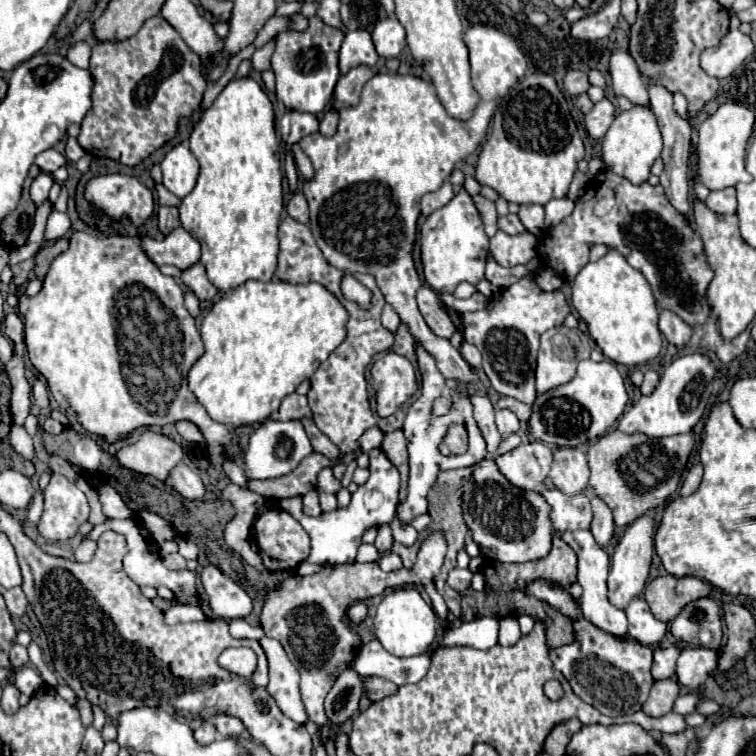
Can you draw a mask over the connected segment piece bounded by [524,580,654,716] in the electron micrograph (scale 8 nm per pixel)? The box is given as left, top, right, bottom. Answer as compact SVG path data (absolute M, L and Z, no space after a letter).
M534 580L530 586L524 588L526 594L536 596L538 600L548 602L562 614L574 620L576 630L576 642L560 646L550 650L550 658L554 662L554 668L564 674L564 678L570 682L572 692L600 710L606 716L622 716L622 714L634 714L642 708L642 704L648 698L648 692L654 684L654 678L650 674L652 666L652 650L644 644L638 644L634 640L618 640L612 634L602 632L600 628L592 626L588 620L582 618L578 602L564 592L560 586L548 582L548 580Z

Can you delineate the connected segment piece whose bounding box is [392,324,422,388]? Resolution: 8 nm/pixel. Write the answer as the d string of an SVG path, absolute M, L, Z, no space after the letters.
M400 324L394 336L396 336L396 342L394 342L394 346L392 346L392 352L396 352L396 354L402 354L402 356L406 356L406 358L408 358L412 364L416 364L416 379L419 388L421 388L422 377L417 367L417 356L416 352L414 352L414 338L412 338L412 334L410 334L408 326Z

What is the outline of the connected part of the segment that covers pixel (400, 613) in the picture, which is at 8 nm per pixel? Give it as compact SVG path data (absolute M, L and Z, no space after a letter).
M398 588L384 596L374 616L374 634L394 656L418 656L430 650L436 638L436 614L432 606L414 588Z

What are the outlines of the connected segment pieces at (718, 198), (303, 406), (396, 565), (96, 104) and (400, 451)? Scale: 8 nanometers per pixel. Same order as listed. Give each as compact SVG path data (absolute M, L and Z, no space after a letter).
M724 188L718 192L710 192L706 206L716 212L716 214L734 214L736 212L736 190L734 188Z
M290 394L288 398L282 400L278 410L272 414L272 420L294 420L294 418L302 418L302 416L310 416L306 396Z
M386 554L384 558L378 560L378 564L380 564L380 568L382 568L384 572L392 572L392 570L400 570L400 568L402 568L402 560L400 560L400 556L396 556L396 554Z
M162 16L146 20L138 34L122 42L96 42L90 58L90 72L96 82L92 92L92 110L80 124L78 144L96 158L112 158L126 166L140 164L154 150L174 138L180 118L190 118L198 108L206 90L206 80L200 74L200 64L200 56Z
M396 430L390 434L384 434L380 450L384 450L386 458L400 472L400 502L404 502L406 500L406 486L408 486L408 440L404 438L404 432Z

